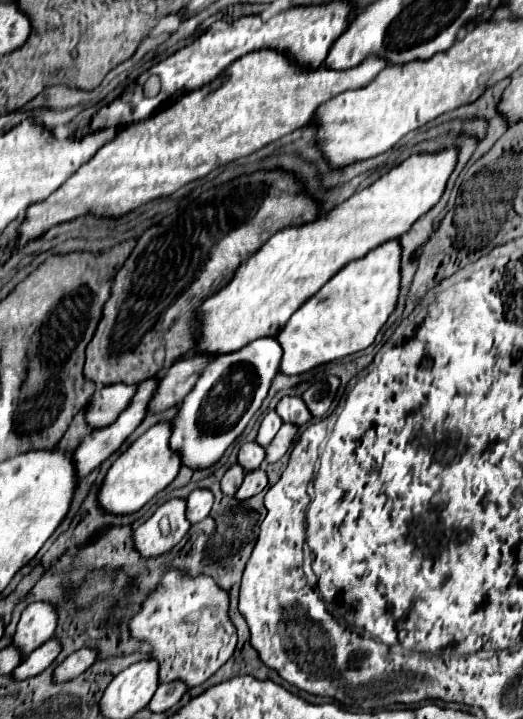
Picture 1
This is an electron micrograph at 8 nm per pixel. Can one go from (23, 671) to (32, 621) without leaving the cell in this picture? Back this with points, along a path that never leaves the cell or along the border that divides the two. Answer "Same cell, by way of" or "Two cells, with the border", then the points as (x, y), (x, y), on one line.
Two cells, with the border (23, 656), (30, 655), (32, 651), (38, 649), (40, 645), (43, 645), (54, 636)

